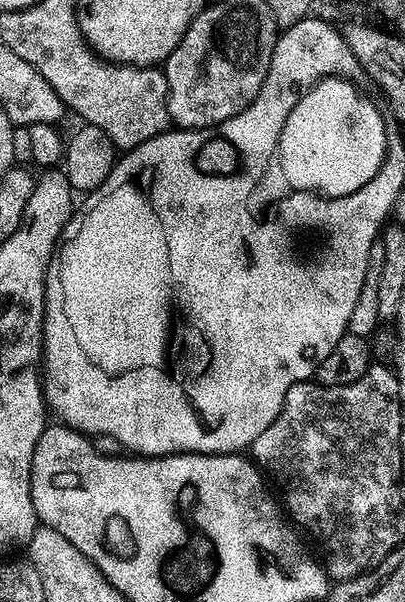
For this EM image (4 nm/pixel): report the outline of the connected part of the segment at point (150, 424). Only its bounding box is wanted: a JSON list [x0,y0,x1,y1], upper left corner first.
[42,43,360,457]

